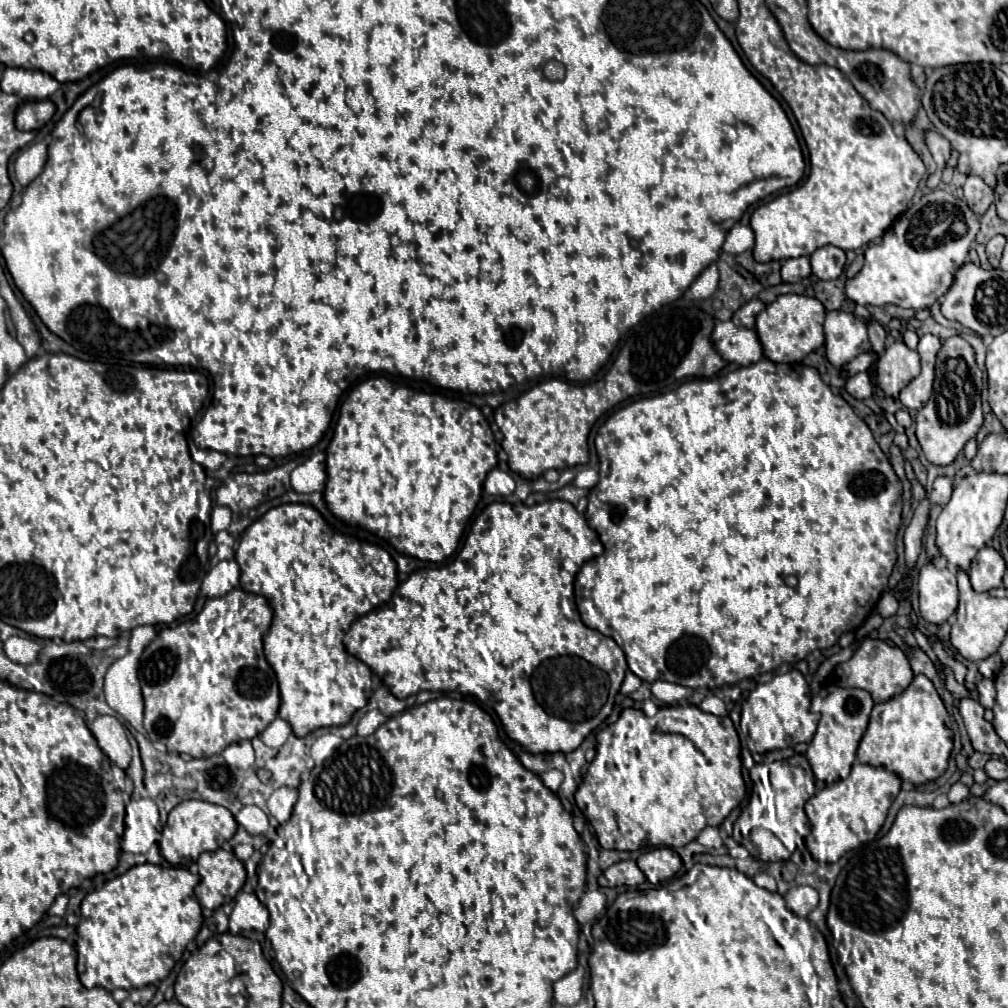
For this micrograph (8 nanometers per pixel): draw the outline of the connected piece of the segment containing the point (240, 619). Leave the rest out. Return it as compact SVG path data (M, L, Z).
M234 588L226 596L206 600L202 612L192 622L188 620L172 628L162 628L144 648L138 666L146 736L166 746L168 752L174 750L192 758L208 758L220 754L228 744L258 736L276 718L280 706L276 674L262 652L262 638L270 622L272 608L264 596Z

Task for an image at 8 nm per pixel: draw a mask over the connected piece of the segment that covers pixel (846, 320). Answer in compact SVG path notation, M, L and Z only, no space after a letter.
M828 312L824 322L826 356L836 368L844 368L852 358L872 350L866 324L848 312Z

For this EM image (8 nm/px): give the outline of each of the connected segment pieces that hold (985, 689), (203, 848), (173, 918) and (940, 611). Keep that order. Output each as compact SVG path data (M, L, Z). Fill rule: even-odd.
M982 678L976 686L978 690L978 702L984 706L985 709L992 709L994 706L994 696L996 696L996 690L994 690L994 682L990 678Z
M186 800L170 812L168 822L162 830L160 852L172 866L182 864L182 858L196 862L202 852L208 852L208 850L212 852L212 850L220 848L224 842L228 842L234 836L236 828L238 828L238 824L236 824L232 812L226 810L224 806L202 802L202 800Z
M146 862L146 864L134 866L134 868L130 868L126 874L122 874L122 876L118 876L118 878L106 882L100 890L90 892L90 894L82 900L82 906L80 906L80 924L78 924L78 928L76 928L76 932L78 932L78 938L76 938L76 952L78 952L78 976L80 976L80 982L82 982L86 988L96 988L96 986L100 986L100 988L112 992L112 990L116 990L116 988L124 988L124 990L130 990L130 988L144 988L144 986L148 986L148 984L154 984L154 982L164 980L164 978L170 974L170 970L174 968L174 964L182 958L182 954L184 954L184 950L186 950L186 944L196 938L196 934L198 934L198 930L200 930L200 926L202 926L202 908L200 908L200 902L198 902L196 896L194 896L194 888L196 888L198 880L200 880L200 878L194 876L194 874L192 874L190 870L186 870L186 868L172 868L172 866L164 868L164 866L156 866L156 864L148 864L148 862Z
M932 562L918 570L918 594L920 594L920 616L930 624L944 624L958 608L958 586L956 574L946 568L938 570Z

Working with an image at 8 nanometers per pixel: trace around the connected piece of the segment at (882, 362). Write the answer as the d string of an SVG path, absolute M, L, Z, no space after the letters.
M896 340L878 360L878 384L888 398L898 398L900 390L920 374L920 356L904 342Z

